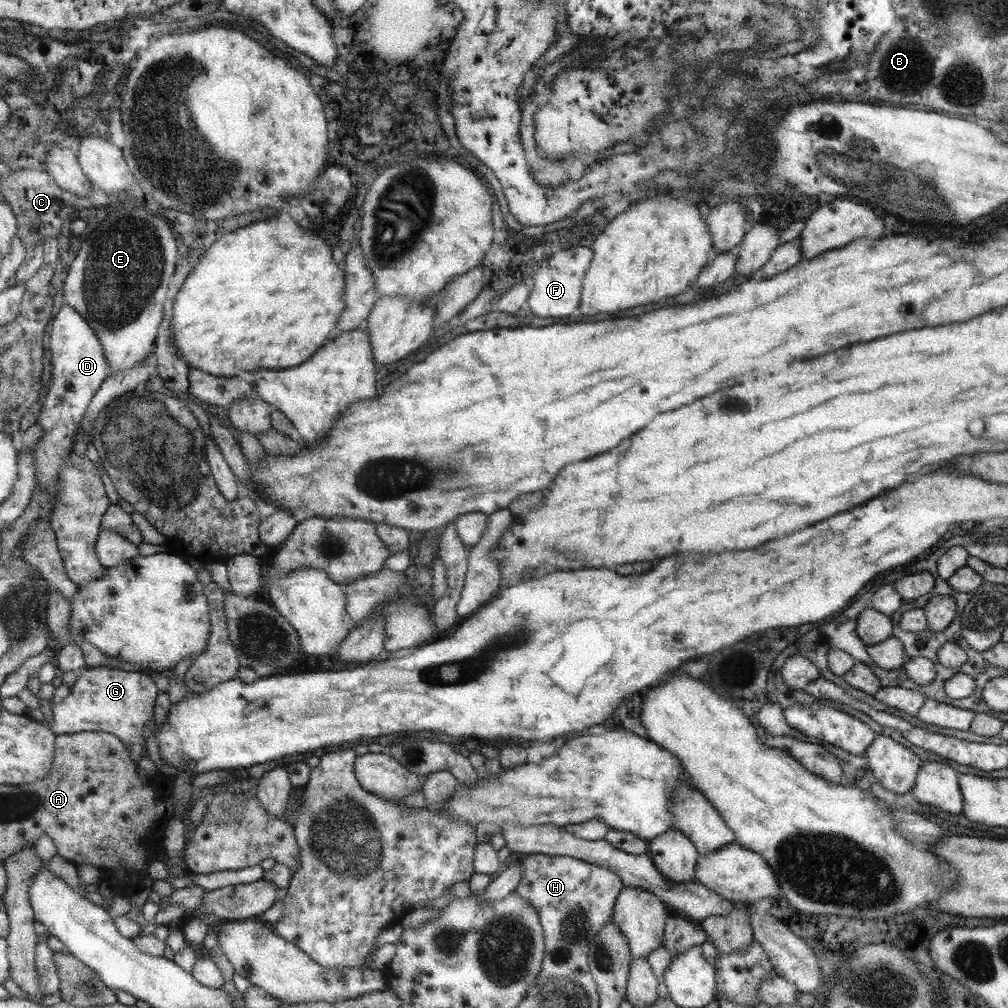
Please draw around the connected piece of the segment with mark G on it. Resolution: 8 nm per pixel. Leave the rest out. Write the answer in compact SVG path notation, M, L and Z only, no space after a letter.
M99 666L85 669L72 686L69 695L52 707L51 724L47 726L55 735L75 735L83 732L109 732L117 736L128 748L135 762L145 755L145 740L154 720L157 690L153 678L139 671L120 670Z

